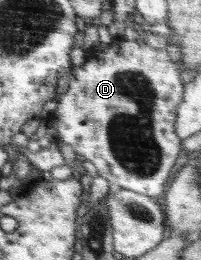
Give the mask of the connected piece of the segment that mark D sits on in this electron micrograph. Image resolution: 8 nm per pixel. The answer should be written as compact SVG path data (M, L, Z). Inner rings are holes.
M114 40L105 50L102 48L90 49L86 52L85 62L77 67L72 73L70 83L68 83L68 91L57 100L57 107L53 111L49 124L54 126L57 131L56 143L68 143L77 155L82 155L86 160L91 161L98 175L107 179L112 188L129 189L130 191L140 192L148 195L148 197L158 197L164 193L164 185L168 183L170 171L180 155L180 142L182 139L176 135L175 123L178 121L178 107L182 105L182 81L178 83L178 69L176 63L170 61L170 55L166 53L166 49L150 47L150 45L140 40Z

